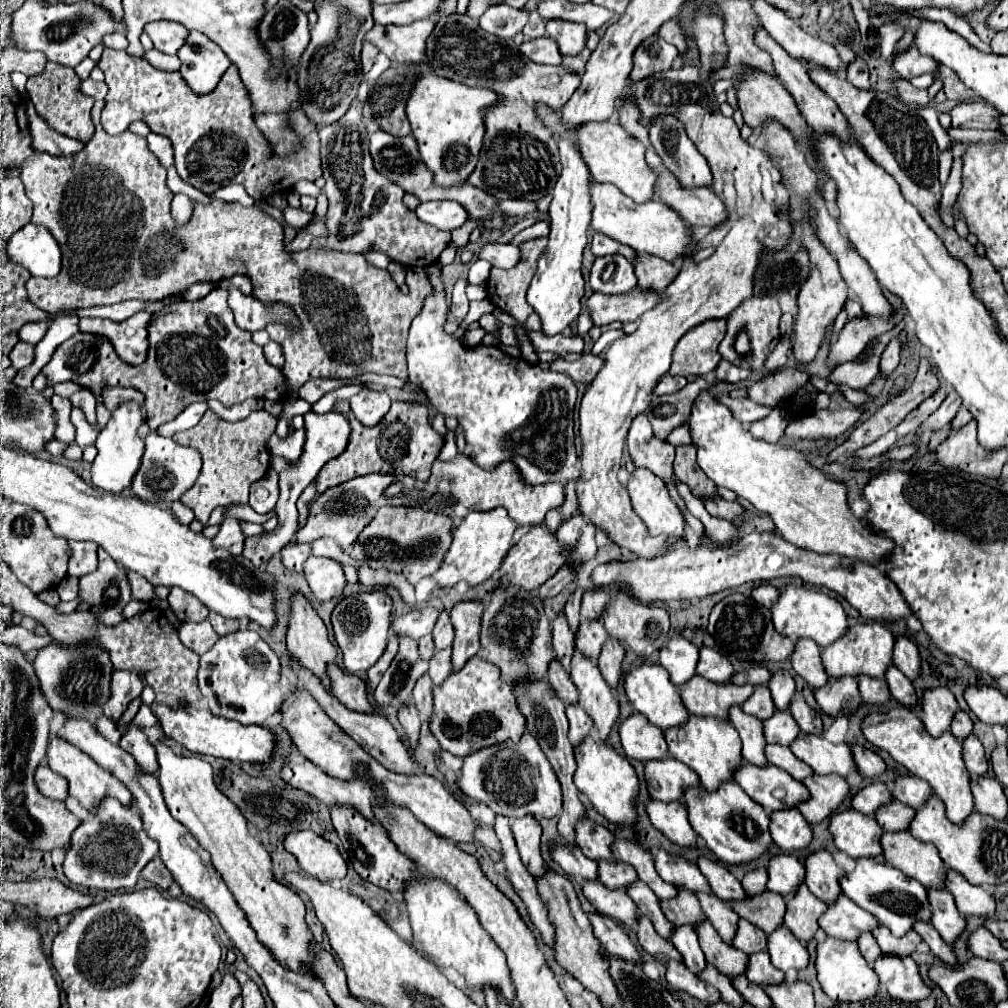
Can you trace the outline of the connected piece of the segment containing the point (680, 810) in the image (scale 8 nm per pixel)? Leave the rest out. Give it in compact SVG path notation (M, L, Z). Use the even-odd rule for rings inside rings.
M650 801L646 805L646 811L650 815L650 821L656 829L660 829L672 843L680 847L696 847L698 835L694 833L688 811L680 803L662 803L662 801Z

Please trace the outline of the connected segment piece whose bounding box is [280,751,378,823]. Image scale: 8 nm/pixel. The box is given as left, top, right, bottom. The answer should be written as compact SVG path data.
M292 751L290 755L290 761L286 767L282 767L282 779L296 787L296 789L302 789L310 795L314 795L316 799L320 799L322 803L326 805L336 805L336 807L356 807L356 811L360 811L360 815L364 815L368 821L372 823L378 823L376 815L374 815L374 791L368 791L368 785L362 783L362 781L340 781L340 779L334 779L334 777L328 777L320 767L316 767L314 763L310 763L304 755L300 755L298 751Z

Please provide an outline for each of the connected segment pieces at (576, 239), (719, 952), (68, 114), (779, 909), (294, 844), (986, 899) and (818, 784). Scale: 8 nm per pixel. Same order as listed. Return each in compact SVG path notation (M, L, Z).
M560 139L560 163L562 163L562 173L560 179L554 187L554 199L550 203L550 237L548 237L548 247L542 251L538 259L538 269L536 275L532 277L530 289L528 289L528 303L534 307L534 311L540 315L542 329L540 333L544 337L554 337L560 335L566 327L570 327L576 317L580 315L580 299L584 295L584 279L580 273L582 267L582 251L586 247L586 229L590 223L590 195L588 195L588 185L590 185L590 171L580 159L580 153L576 151L576 145L568 139Z
M702 921L700 927L696 927L696 933L698 933L700 947L708 963L712 963L722 975L730 979L734 979L736 975L744 975L744 971L748 969L746 953L738 951L736 947L726 945L708 921Z
M46 63L44 71L40 75L28 77L26 93L28 93L28 99L34 103L38 115L42 115L56 131L60 131L68 137L80 139L84 143L92 137L94 125L90 119L90 109L94 105L94 99L80 91L80 79L74 75L72 69L60 67L56 63Z
M766 891L756 897L748 897L742 903L732 903L732 909L740 917L746 917L750 923L758 925L768 935L776 931L776 927L784 925L784 911L786 911L784 897L772 891Z
M298 831L288 835L284 845L298 859L304 873L320 881L334 881L346 877L346 861L342 859L338 847L332 841L312 831Z
M948 871L946 875L946 889L954 895L956 907L960 915L964 917L994 917L996 913L996 899L992 893L988 893L984 887L970 885L960 873Z
M812 775L804 781L810 791L810 799L796 805L810 825L822 823L826 817L834 815L842 801L850 795L850 785L840 775Z

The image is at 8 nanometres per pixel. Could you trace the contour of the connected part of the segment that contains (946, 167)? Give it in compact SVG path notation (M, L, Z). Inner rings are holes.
M948 149L940 151L940 165L938 165L938 169L940 169L940 183L942 185L946 183L948 175L950 175L950 167L952 167L952 153Z

